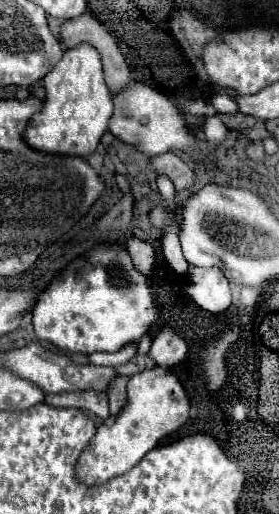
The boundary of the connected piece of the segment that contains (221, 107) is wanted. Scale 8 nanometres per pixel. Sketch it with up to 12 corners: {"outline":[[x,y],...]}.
{"outline":[[226,94],[215,95],[211,103],[218,114],[235,116],[235,100]]}

